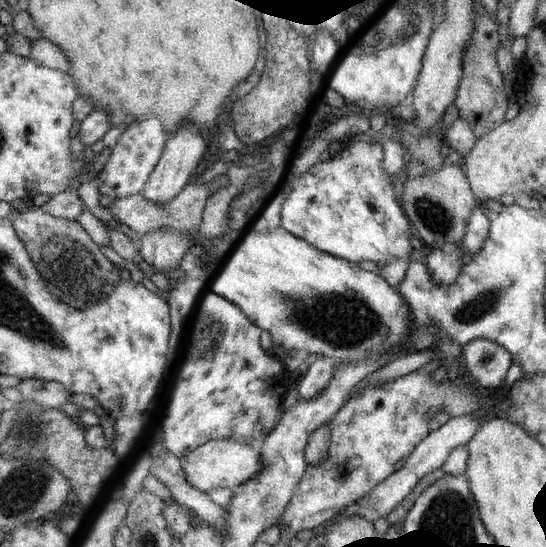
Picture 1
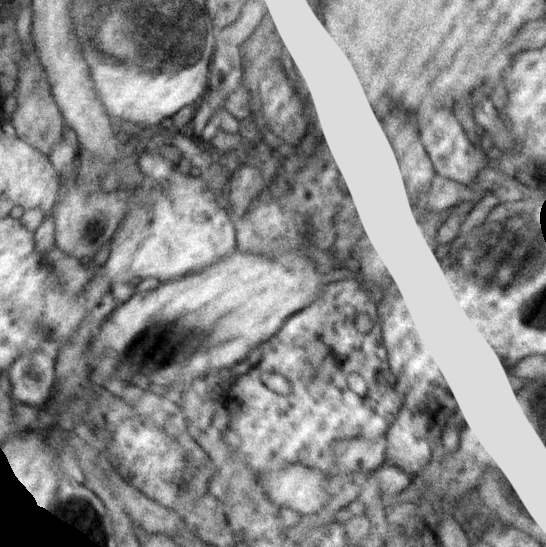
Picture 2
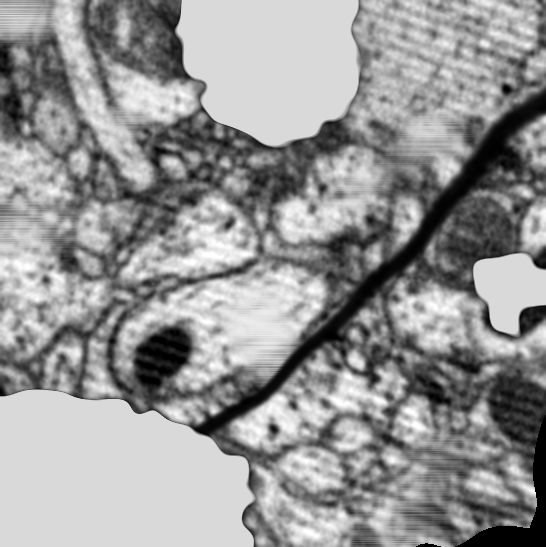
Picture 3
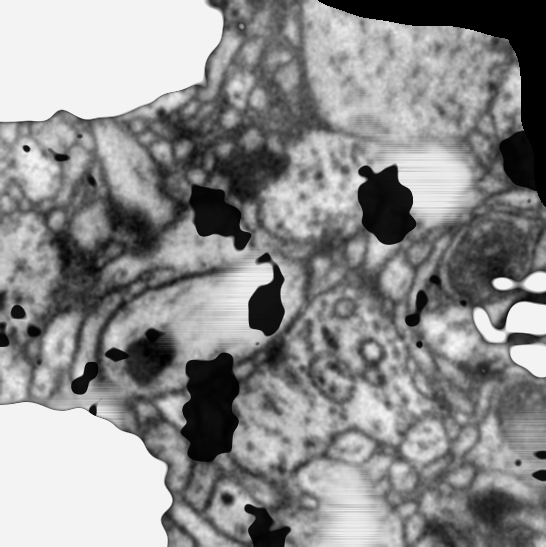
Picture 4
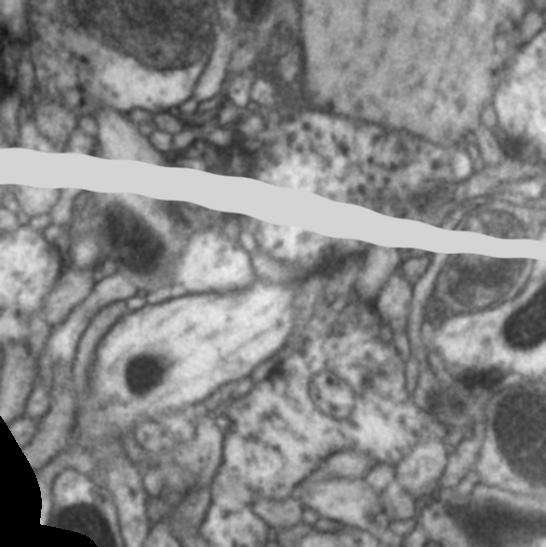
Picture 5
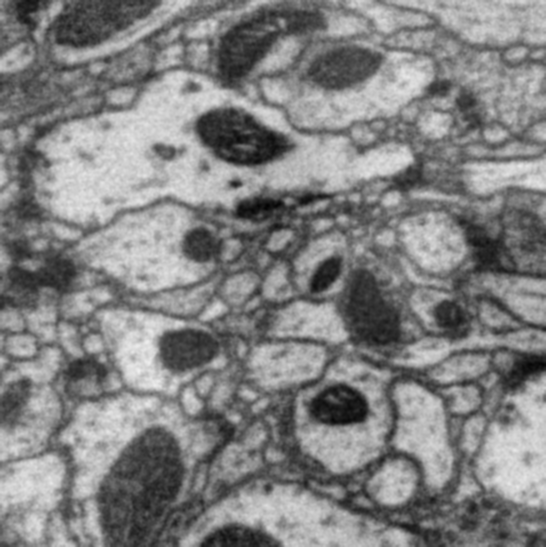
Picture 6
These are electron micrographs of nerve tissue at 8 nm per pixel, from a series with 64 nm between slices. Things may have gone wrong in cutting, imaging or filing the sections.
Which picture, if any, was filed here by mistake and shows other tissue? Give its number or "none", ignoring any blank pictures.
6

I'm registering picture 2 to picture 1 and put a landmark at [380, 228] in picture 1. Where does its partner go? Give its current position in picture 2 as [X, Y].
[140, 243]

